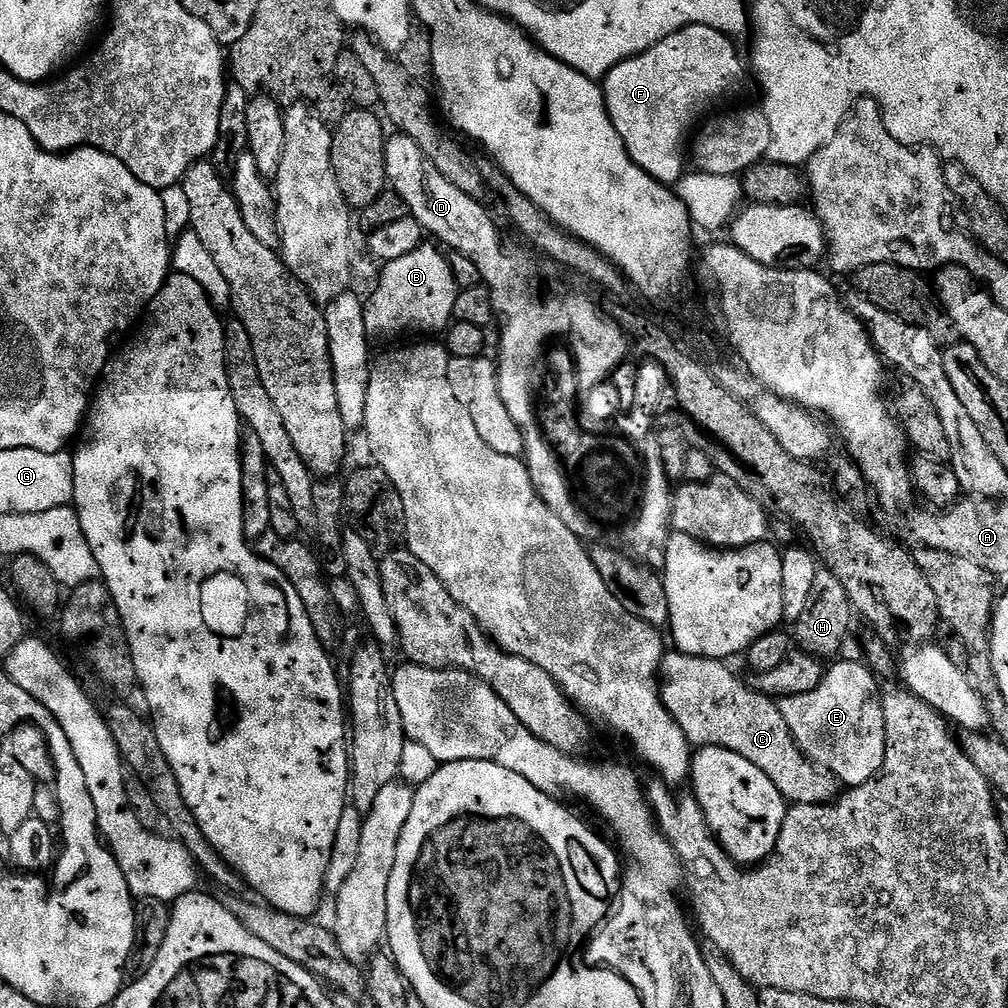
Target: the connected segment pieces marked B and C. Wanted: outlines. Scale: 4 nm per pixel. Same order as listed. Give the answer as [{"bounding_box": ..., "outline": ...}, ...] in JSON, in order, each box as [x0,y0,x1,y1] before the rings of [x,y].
[{"bounding_box":[364,242,458,341],"outline":[[[425,242],[402,258],[387,261],[383,268],[372,297],[367,297],[364,305],[369,341],[396,340],[399,336],[428,338],[431,332],[443,333],[453,323],[458,289],[448,257],[435,243]]]},{"bounding_box":[658,650,842,806],"outline":[[[672,650],[665,655],[660,662],[660,675],[658,683],[660,685],[660,697],[666,706],[666,710],[674,718],[674,722],[678,722],[678,726],[682,730],[682,734],[686,734],[688,743],[700,748],[725,748],[734,754],[742,754],[742,758],[746,758],[746,762],[754,762],[754,766],[758,766],[758,770],[762,770],[762,774],[766,774],[766,778],[770,778],[770,782],[774,782],[775,788],[778,789],[778,794],[782,794],[782,798],[789,805],[805,804],[806,806],[814,806],[815,804],[830,804],[833,800],[841,795],[842,785],[831,772],[825,772],[819,764],[812,763],[803,754],[802,750],[794,742],[794,738],[790,734],[790,726],[786,726],[786,718],[782,718],[780,713],[780,705],[771,696],[764,696],[761,692],[756,691],[755,687],[743,684],[734,673],[728,669],[729,665],[722,660],[711,660],[705,656],[691,656],[679,650]]]}]

